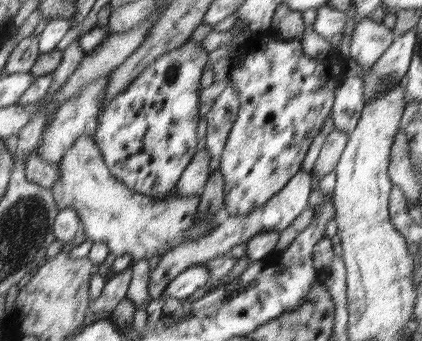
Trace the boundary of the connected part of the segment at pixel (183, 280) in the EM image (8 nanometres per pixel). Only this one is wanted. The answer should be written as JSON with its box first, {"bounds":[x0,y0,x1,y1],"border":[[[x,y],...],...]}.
{"bounds":[162,264,210,300],"border":[[[196,264],[184,269],[170,284],[164,289],[162,296],[166,299],[182,299],[185,300],[199,287],[207,285],[210,281],[208,267],[204,264]]]}

